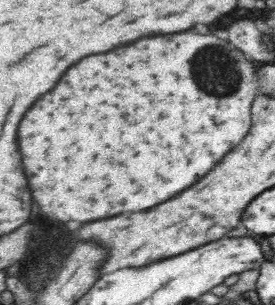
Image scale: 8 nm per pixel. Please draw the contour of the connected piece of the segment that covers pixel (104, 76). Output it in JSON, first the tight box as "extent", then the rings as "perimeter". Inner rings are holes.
{"extent":[18,30,259,222],"perimeter":[[[196,30],[142,38],[130,46],[122,46],[112,52],[96,54],[96,56],[88,56],[88,58],[80,60],[78,64],[74,64],[74,68],[68,70],[68,74],[62,80],[58,80],[58,84],[46,96],[42,96],[42,100],[38,100],[30,108],[30,112],[26,112],[26,116],[18,128],[18,144],[20,144],[20,152],[22,152],[24,172],[28,176],[32,196],[38,202],[40,210],[46,216],[60,220],[60,222],[68,222],[68,220],[92,222],[92,220],[112,218],[122,212],[148,210],[156,204],[162,204],[162,202],[174,198],[184,188],[190,188],[200,178],[204,178],[248,134],[252,118],[250,106],[259,90],[254,83],[258,67],[257,63],[248,59],[228,40],[200,34]]]}

